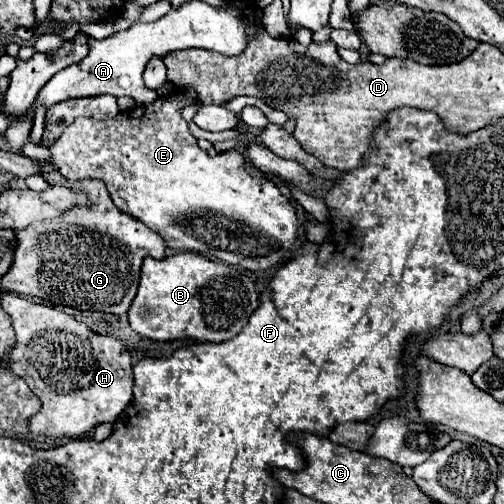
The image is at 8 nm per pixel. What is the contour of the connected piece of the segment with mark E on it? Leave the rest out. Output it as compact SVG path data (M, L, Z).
M162 96L152 104L120 112L112 120L98 122L80 118L68 126L60 140L56 140L50 148L52 164L66 180L72 182L86 178L104 180L114 206L158 232L172 250L192 250L206 258L216 258L254 272L282 266L284 252L292 250L298 240L300 224L296 208L280 194L278 186L270 178L248 174L244 168L246 158L240 152L228 150L210 158L204 150L200 150L196 138L188 130L188 124L180 118L180 110L180 104Z

